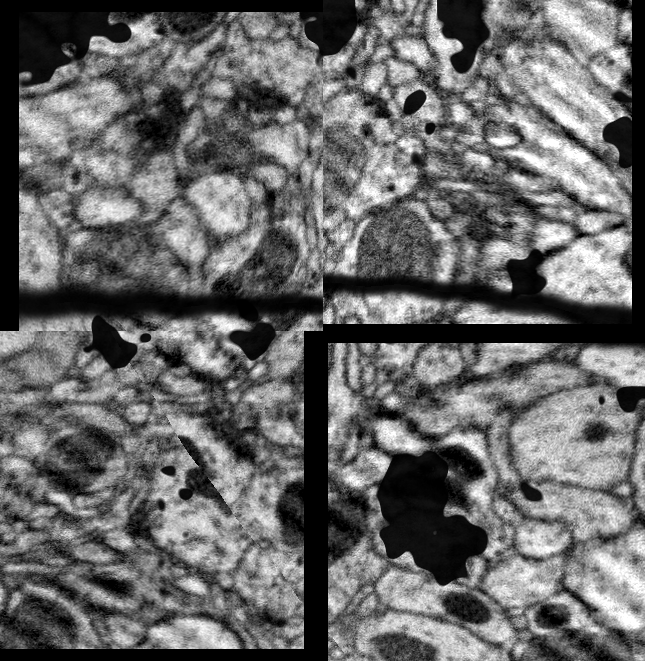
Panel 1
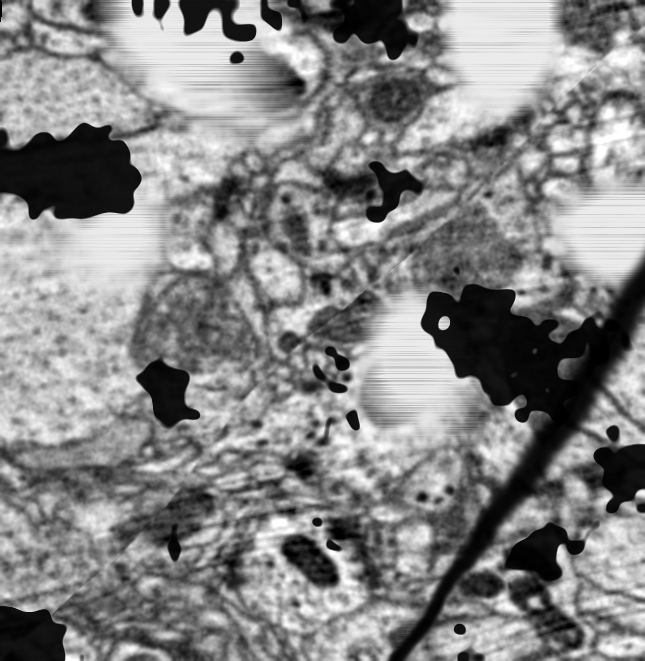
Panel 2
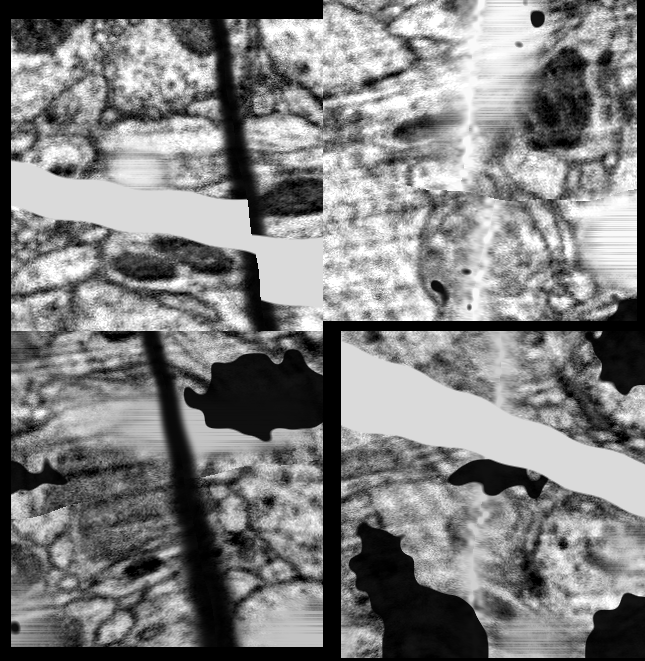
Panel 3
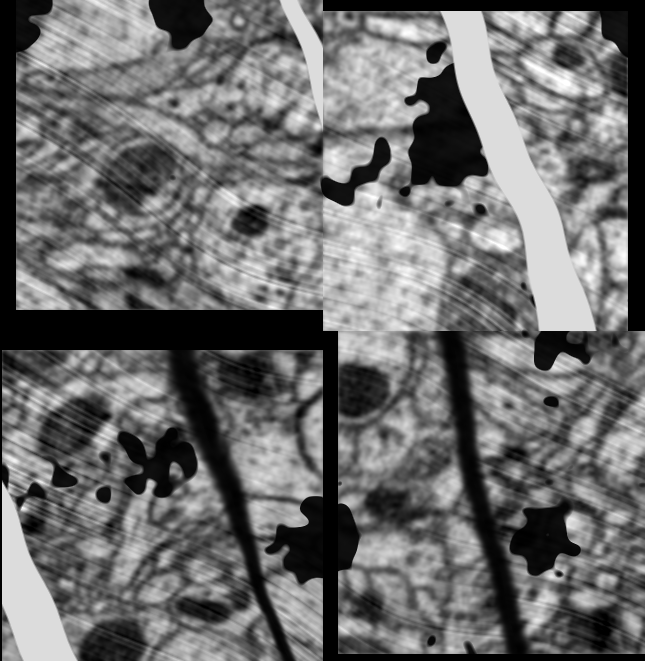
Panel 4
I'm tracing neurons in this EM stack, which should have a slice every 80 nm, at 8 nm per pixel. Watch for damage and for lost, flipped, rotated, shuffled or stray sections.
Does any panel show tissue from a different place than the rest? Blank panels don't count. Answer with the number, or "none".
none

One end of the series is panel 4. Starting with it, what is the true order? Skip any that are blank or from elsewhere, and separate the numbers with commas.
4, 1, 2, 3

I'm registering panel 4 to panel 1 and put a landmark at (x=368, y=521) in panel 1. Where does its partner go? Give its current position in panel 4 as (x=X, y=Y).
(x=139, y=645)

